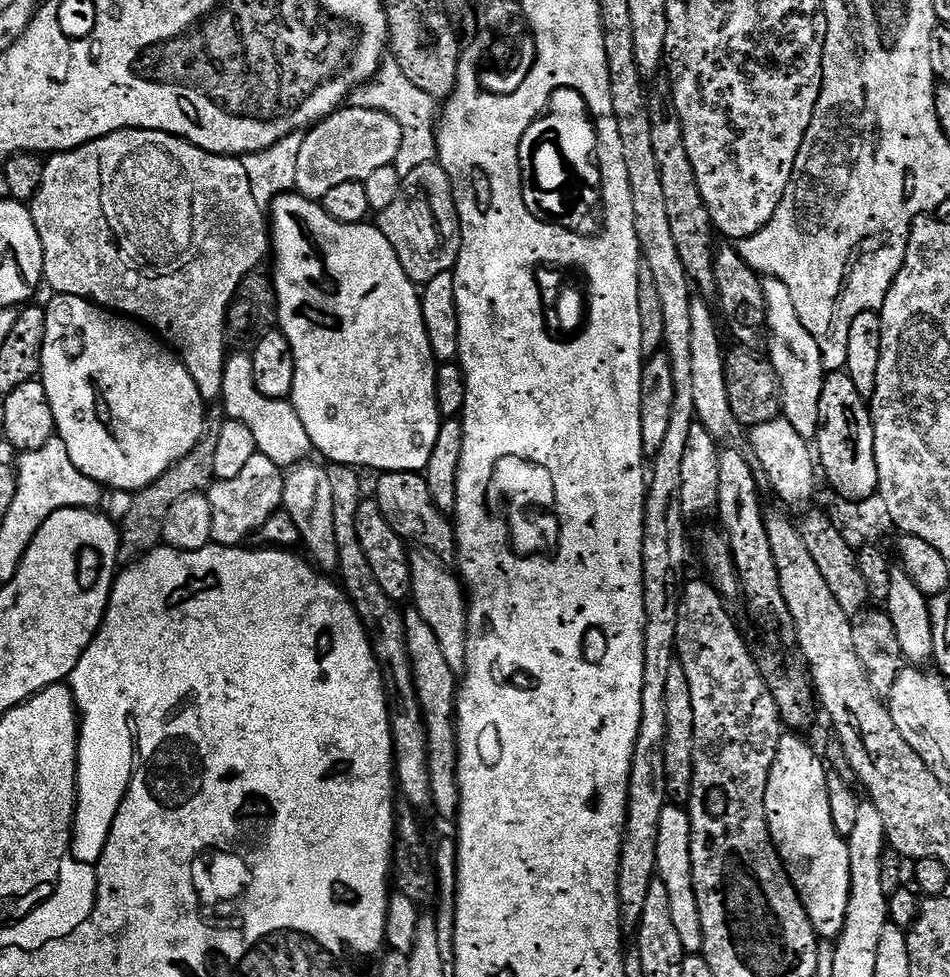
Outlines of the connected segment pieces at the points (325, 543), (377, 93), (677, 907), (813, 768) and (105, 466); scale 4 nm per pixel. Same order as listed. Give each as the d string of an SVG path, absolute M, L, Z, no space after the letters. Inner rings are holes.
M301 462L285 475L282 508L290 514L290 518L294 518L303 547L308 547L307 555L314 561L315 567L332 574L340 567L338 538L334 536L334 493L327 467L323 463L312 463Z
M391 56L385 57L375 78L361 84L350 97L353 108L373 108L379 112L390 114L402 126L402 146L396 155L394 167L400 177L410 174L410 170L418 170L418 166L426 166L437 159L436 129L438 127L438 104L430 98L430 94L418 90L410 78L402 71L402 66Z
M675 802L662 810L662 819L658 822L658 862L657 877L666 882L666 891L670 894L670 918L682 937L685 953L700 954L704 951L702 936L702 914L698 912L698 898L694 894L694 870L690 860L690 842L692 841L692 820L687 807Z
M800 734L781 735L778 742L778 754L774 766L770 770L770 778L766 786L766 818L772 840L780 849L780 860L788 877L800 895L802 906L814 926L817 937L835 941L844 929L850 902L850 854L845 837L834 830L834 818L830 814L830 773L824 769L820 756L803 740Z
M56 294L51 298L53 300L46 304L46 334L42 346L40 376L46 394L50 398L50 406L54 410L58 439L66 442L70 462L74 462L74 466L78 466L78 470L82 470L82 474L86 474L91 480L96 480L101 486L108 487L109 484L110 487L117 488L120 492L135 494L140 489L153 484L158 478L162 478L162 474L166 474L166 470L170 470L179 460L186 458L186 454L190 454L190 450L194 450L194 446L198 446L198 442L206 431L206 401L200 396L194 378L188 373L188 367L184 365L183 360L173 355L143 323L107 308L101 308L99 304L94 304L91 300L83 300L77 296Z

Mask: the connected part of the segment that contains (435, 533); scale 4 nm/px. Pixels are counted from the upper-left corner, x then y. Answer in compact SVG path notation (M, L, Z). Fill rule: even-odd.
M386 472L377 480L380 481L376 484L375 502L382 510L382 514L386 514L386 522L390 522L390 526L404 541L412 543L413 540L413 545L426 548L429 552L435 552L441 558L447 557L447 552L450 554L456 552L456 529L453 521L445 513L440 512L434 498L430 498L430 486L426 486L421 473Z

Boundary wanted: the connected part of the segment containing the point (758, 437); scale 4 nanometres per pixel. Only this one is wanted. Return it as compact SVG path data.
M783 418L753 424L749 432L752 432L748 436L752 443L751 455L763 479L768 479L773 490L780 495L781 502L785 504L783 507L807 509L816 492L816 476L818 480L818 464L814 459L813 445L804 440L802 434L798 434L798 430L794 430L794 426L790 426L790 422Z

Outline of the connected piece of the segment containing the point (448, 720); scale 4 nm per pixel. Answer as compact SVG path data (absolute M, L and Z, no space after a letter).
M415 606L403 609L406 626L406 646L414 670L414 682L418 690L420 705L424 710L424 722L428 727L428 769L432 786L432 805L444 820L455 821L460 815L460 743L456 737L456 693L458 691L457 673L450 670L442 654L438 637Z

